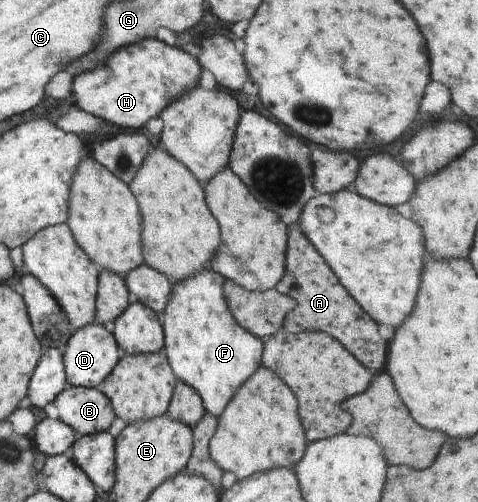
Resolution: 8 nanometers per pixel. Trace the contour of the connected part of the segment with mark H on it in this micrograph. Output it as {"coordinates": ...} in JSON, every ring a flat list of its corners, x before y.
{"coordinates":[[144,38,144,42,136,42,124,48,118,48,108,56,104,64,94,66,92,70,78,72,72,80,72,96,75,104,80,110,88,114,93,114,100,118,120,126,124,130,138,130,142,128,148,120,160,117,162,110,174,102,182,92,196,88,202,72,198,60,186,53,180,47,168,46,156,38]]}

